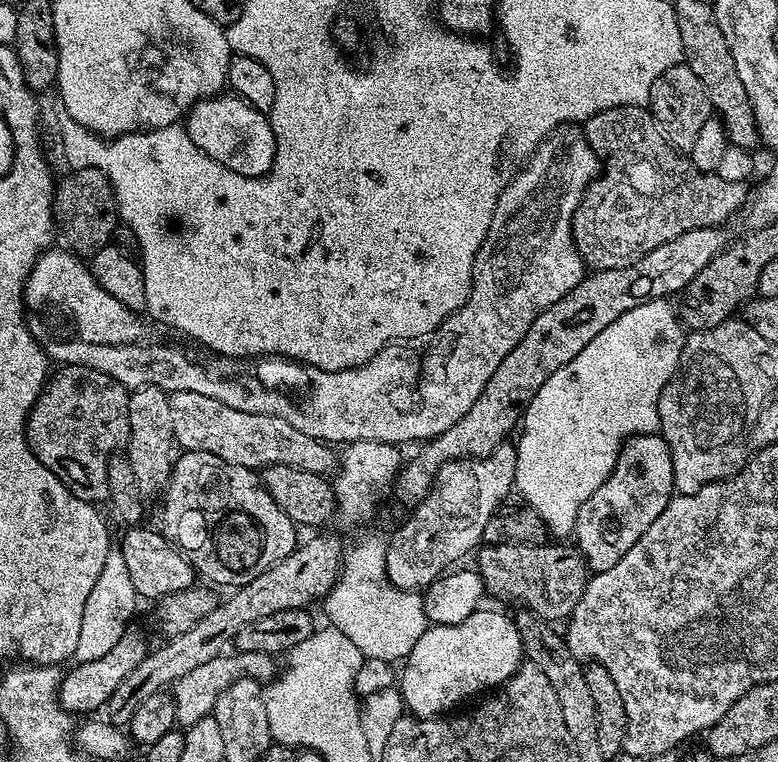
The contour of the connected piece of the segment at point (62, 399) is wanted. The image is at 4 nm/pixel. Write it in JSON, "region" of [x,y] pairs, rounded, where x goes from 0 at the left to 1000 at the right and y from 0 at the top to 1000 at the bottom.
{"region":[[[84,478],[73,484],[58,499],[45,533],[36,542],[36,589],[100,654],[114,659],[138,657],[139,604],[163,584],[167,570],[166,510],[141,496],[141,491],[131,491],[131,486],[116,486],[104,478]]]}

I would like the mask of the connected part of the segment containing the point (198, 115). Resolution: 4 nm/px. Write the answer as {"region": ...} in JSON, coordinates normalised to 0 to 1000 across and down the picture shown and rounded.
{"region":[[[279,123],[253,131],[237,155],[237,169],[267,206],[316,232],[334,232],[350,220],[355,201],[348,156],[301,123]]]}

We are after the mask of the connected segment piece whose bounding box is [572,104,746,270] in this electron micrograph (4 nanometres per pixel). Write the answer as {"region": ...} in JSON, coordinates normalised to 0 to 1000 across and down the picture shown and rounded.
{"region":[[[811,136],[810,139],[794,139],[784,144],[774,144],[769,150],[760,152],[757,157],[749,159],[748,172],[751,180],[756,184],[756,190],[761,193],[763,202],[770,207],[774,217],[771,230],[751,252],[748,265],[735,287],[735,316],[740,319],[743,333],[751,340],[751,345],[757,353],[789,354],[794,349],[810,349],[810,344],[820,344],[820,339],[825,339],[825,333],[835,333],[835,328],[842,328],[843,324],[851,323],[851,318],[861,318],[861,312],[871,312],[871,307],[882,307],[882,302],[924,299],[934,295],[934,289],[956,268],[958,243],[949,238],[934,238],[923,231],[920,226],[904,226],[900,223],[884,202],[859,186],[846,160],[832,140]]]}

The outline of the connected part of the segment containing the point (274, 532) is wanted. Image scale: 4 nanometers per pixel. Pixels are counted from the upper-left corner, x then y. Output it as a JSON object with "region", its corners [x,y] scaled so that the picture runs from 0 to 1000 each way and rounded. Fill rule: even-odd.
{"region":[[[233,592],[225,600],[221,621],[208,647],[210,656],[211,702],[220,714],[235,724],[253,752],[269,761],[263,761],[269,768],[307,769],[316,764],[326,764],[332,753],[341,751],[356,735],[371,730],[383,718],[382,689],[361,669],[357,659],[347,654],[347,648],[334,634],[333,623],[325,615],[285,606],[280,596]]]}

